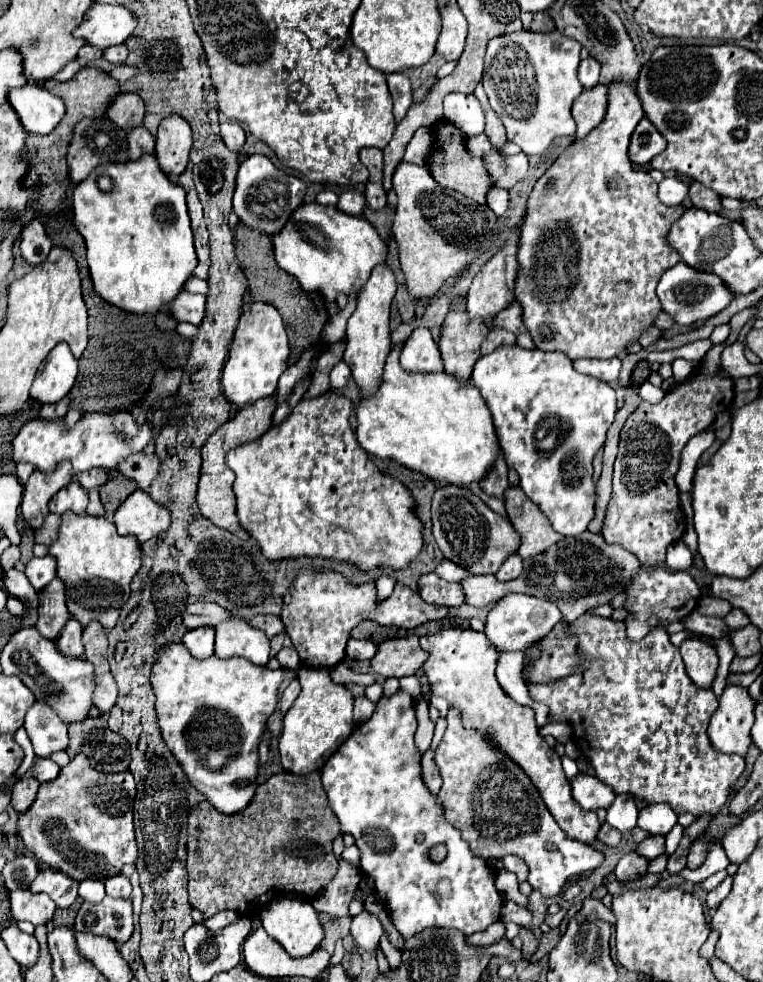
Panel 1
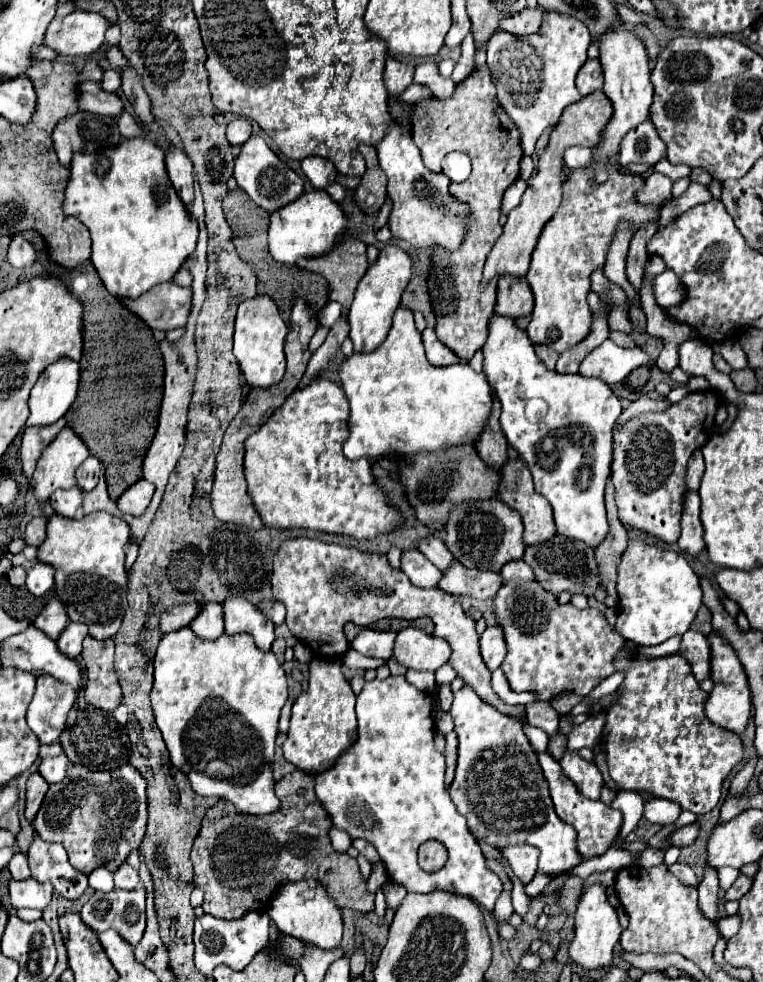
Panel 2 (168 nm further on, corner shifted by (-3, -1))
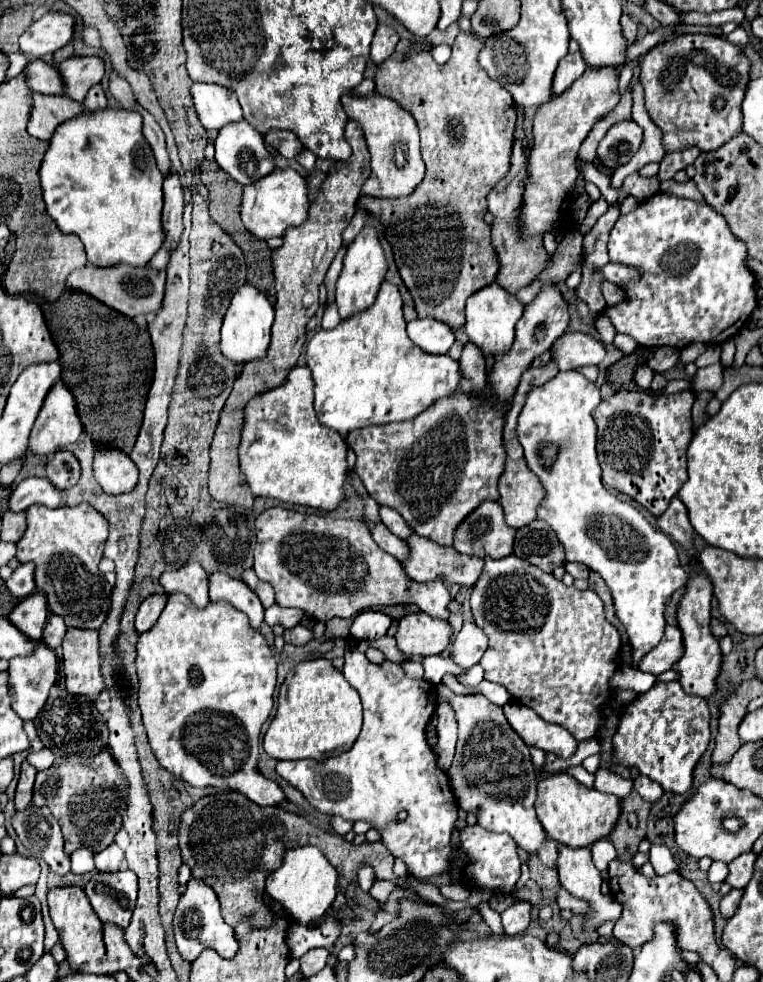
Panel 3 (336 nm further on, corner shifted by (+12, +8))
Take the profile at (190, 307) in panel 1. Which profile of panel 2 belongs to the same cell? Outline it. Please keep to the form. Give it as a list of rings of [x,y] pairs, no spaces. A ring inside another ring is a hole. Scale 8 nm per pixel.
[[[174,282],[154,286],[144,298],[136,302],[124,300],[124,304],[144,318],[144,322],[154,330],[172,330],[186,326],[192,312],[192,290],[180,288]]]

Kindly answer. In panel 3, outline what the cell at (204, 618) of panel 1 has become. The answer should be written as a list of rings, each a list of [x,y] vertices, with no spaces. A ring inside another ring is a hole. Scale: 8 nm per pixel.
[[[151,595],[141,603],[141,607],[137,611],[137,617],[135,617],[137,633],[145,633],[153,627],[153,623],[157,621],[157,617],[161,615],[161,611],[165,607],[165,601],[167,601],[165,595]]]

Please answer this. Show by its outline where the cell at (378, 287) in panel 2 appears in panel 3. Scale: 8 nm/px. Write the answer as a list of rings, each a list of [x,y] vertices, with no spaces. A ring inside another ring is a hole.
[[[363,227],[347,247],[347,253],[343,259],[343,271],[335,285],[335,301],[339,307],[339,315],[345,319],[373,305],[379,285],[385,279],[385,273],[387,273],[387,261],[385,261],[381,243],[377,239],[377,231],[373,227]]]

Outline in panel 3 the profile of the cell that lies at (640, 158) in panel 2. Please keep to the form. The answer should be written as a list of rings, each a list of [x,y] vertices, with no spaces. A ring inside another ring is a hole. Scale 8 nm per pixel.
[[[623,121],[613,125],[599,141],[597,157],[605,167],[621,167],[629,163],[643,139],[643,129],[635,121]]]

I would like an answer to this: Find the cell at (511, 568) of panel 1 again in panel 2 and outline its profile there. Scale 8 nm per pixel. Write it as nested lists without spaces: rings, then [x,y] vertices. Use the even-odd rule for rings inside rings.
[[[512,560],[502,568],[504,586],[494,598],[496,620],[504,628],[508,654],[502,670],[514,692],[538,692],[540,700],[552,700],[562,692],[588,694],[600,680],[610,676],[612,658],[624,638],[616,634],[594,610],[578,610],[572,604],[558,606],[556,596],[534,582],[532,568],[524,560]]]

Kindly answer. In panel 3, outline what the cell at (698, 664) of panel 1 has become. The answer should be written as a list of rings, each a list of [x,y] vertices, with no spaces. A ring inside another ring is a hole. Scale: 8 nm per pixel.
[[[667,625],[665,627],[665,635],[659,641],[657,647],[651,649],[651,653],[647,653],[641,661],[639,661],[639,669],[659,675],[663,671],[669,671],[673,667],[673,663],[679,661],[683,653],[683,637],[677,625]]]

